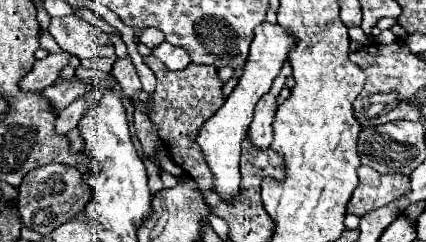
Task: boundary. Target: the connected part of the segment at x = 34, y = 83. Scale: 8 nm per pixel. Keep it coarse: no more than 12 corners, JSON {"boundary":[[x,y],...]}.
{"boundary":[[68,52],[48,54],[22,78],[22,90],[44,90],[60,78]]}

